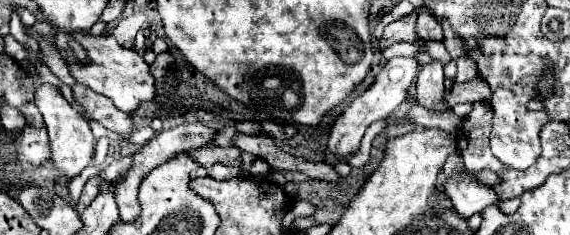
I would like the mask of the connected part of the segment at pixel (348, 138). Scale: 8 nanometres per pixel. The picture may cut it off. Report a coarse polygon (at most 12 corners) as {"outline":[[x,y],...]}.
{"outline":[[393,57],[335,121],[325,163],[343,163],[365,129],[399,107],[417,61]]}

